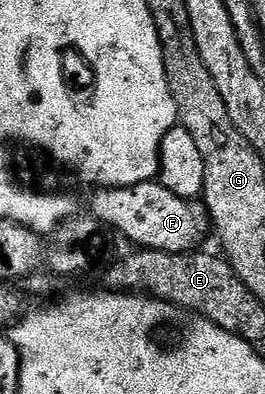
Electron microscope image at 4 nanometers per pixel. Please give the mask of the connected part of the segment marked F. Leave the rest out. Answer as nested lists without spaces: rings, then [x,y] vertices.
[[[160,181],[140,183],[134,187],[103,187],[94,192],[89,199],[88,214],[98,224],[114,227],[123,238],[130,239],[133,245],[146,251],[192,253],[202,246],[205,234],[210,234],[209,213],[204,202],[179,197]]]

